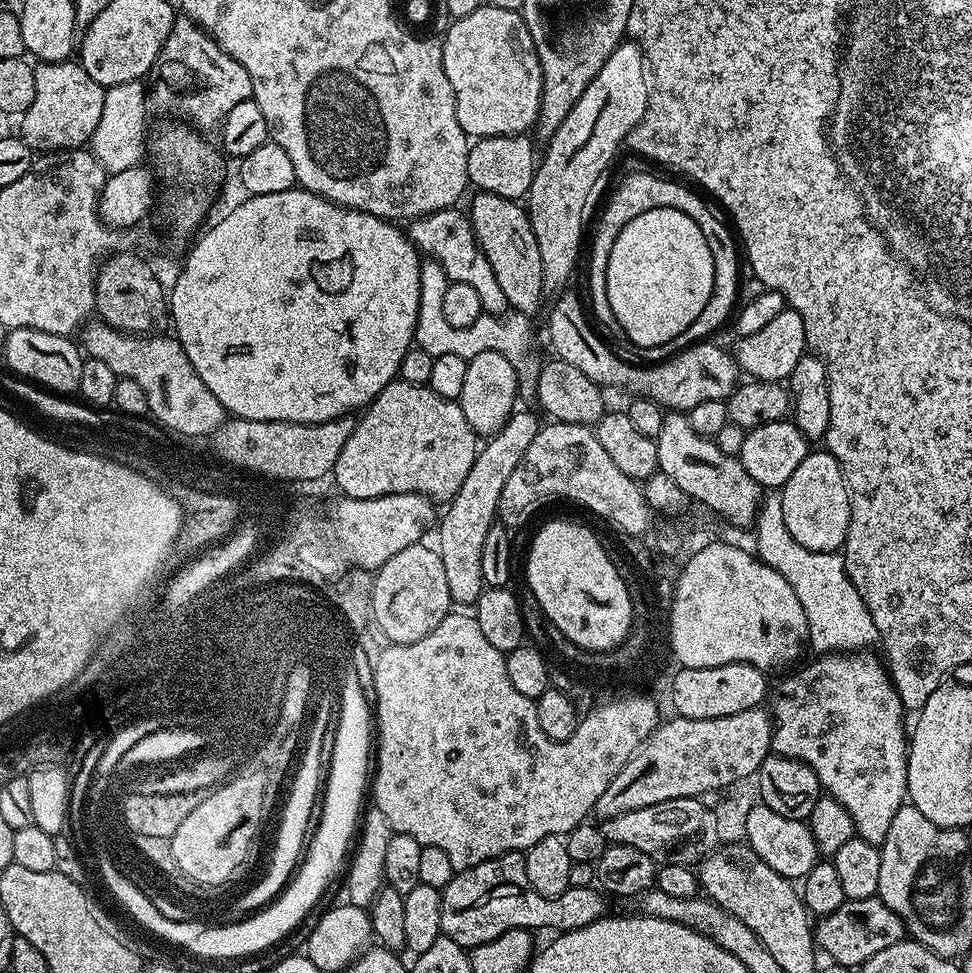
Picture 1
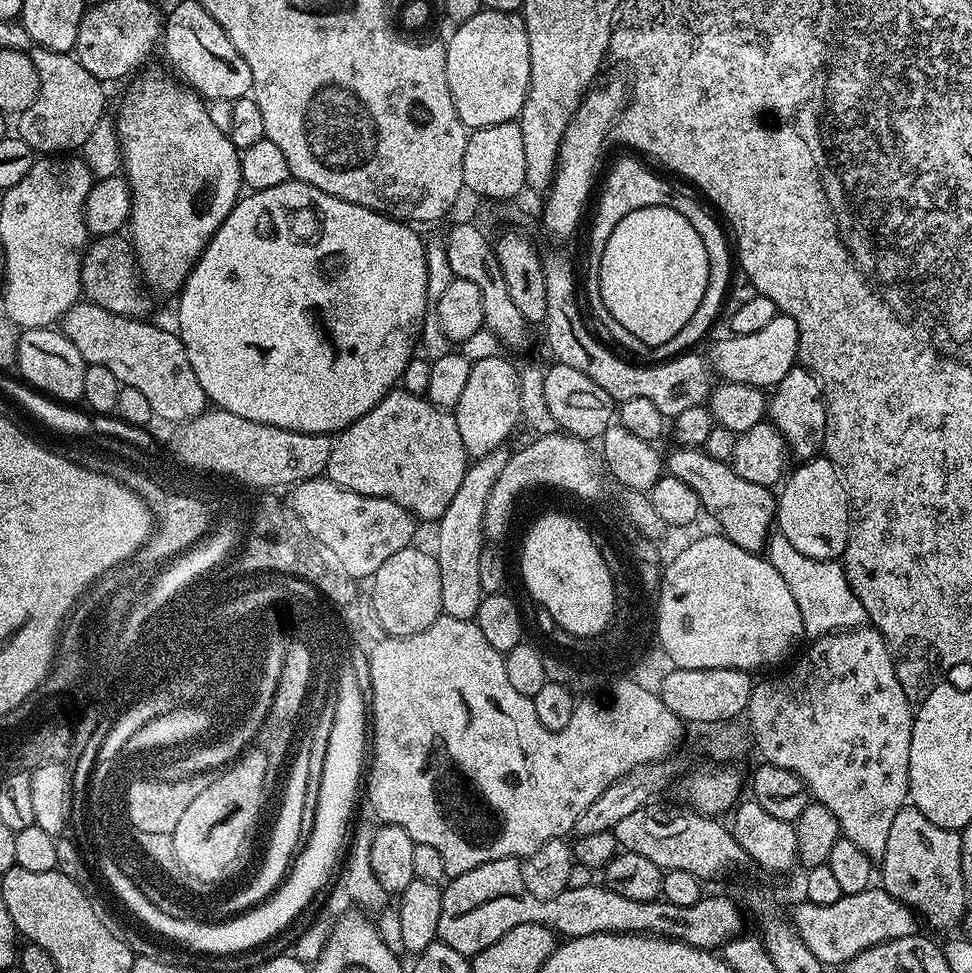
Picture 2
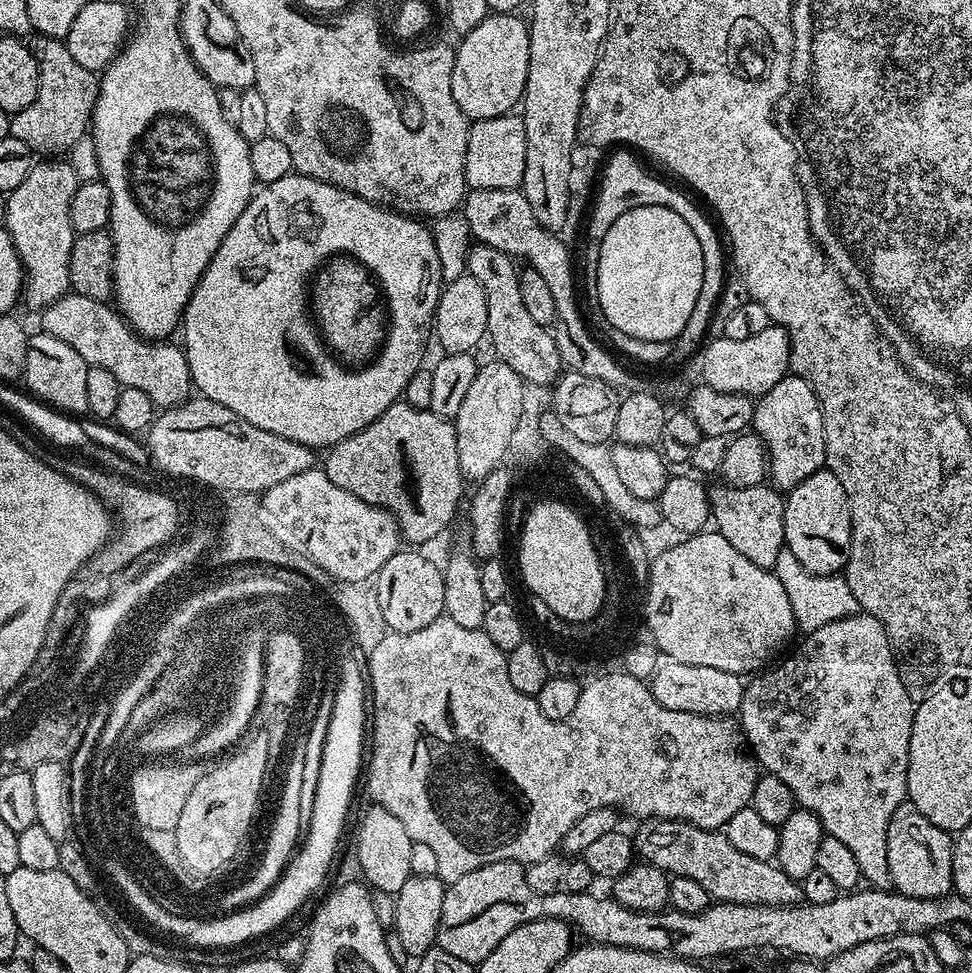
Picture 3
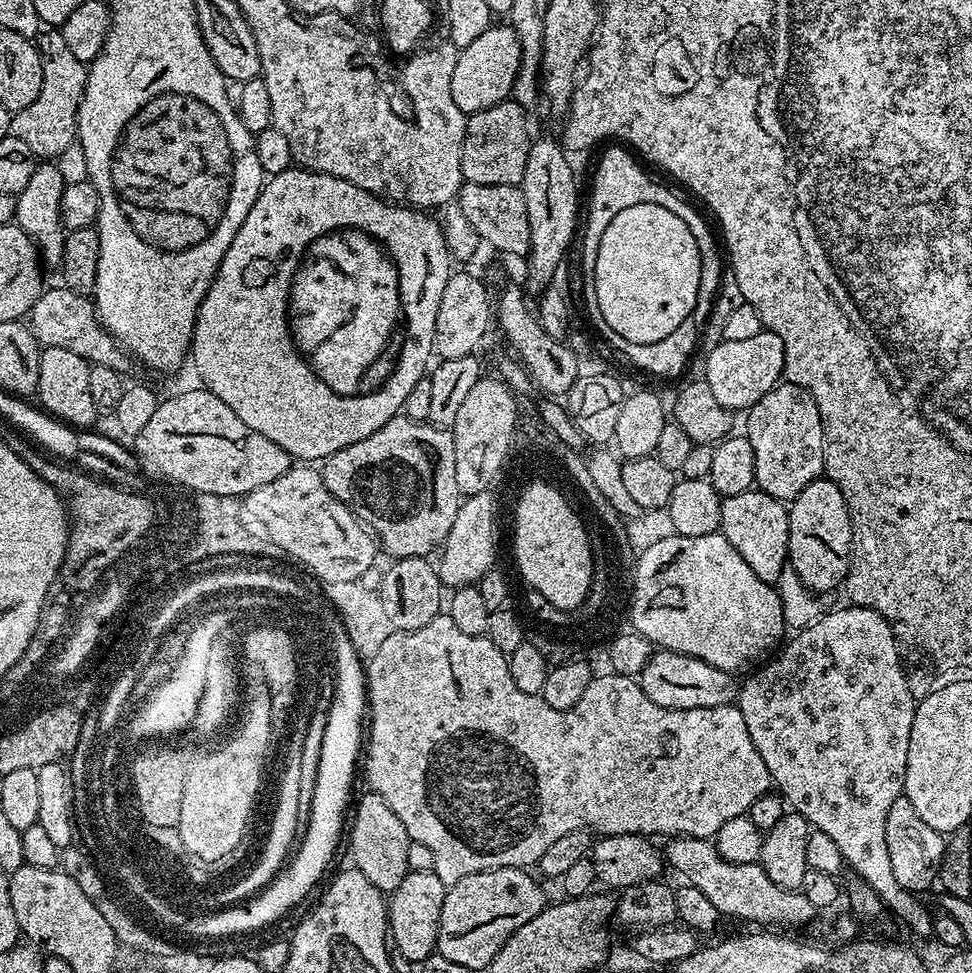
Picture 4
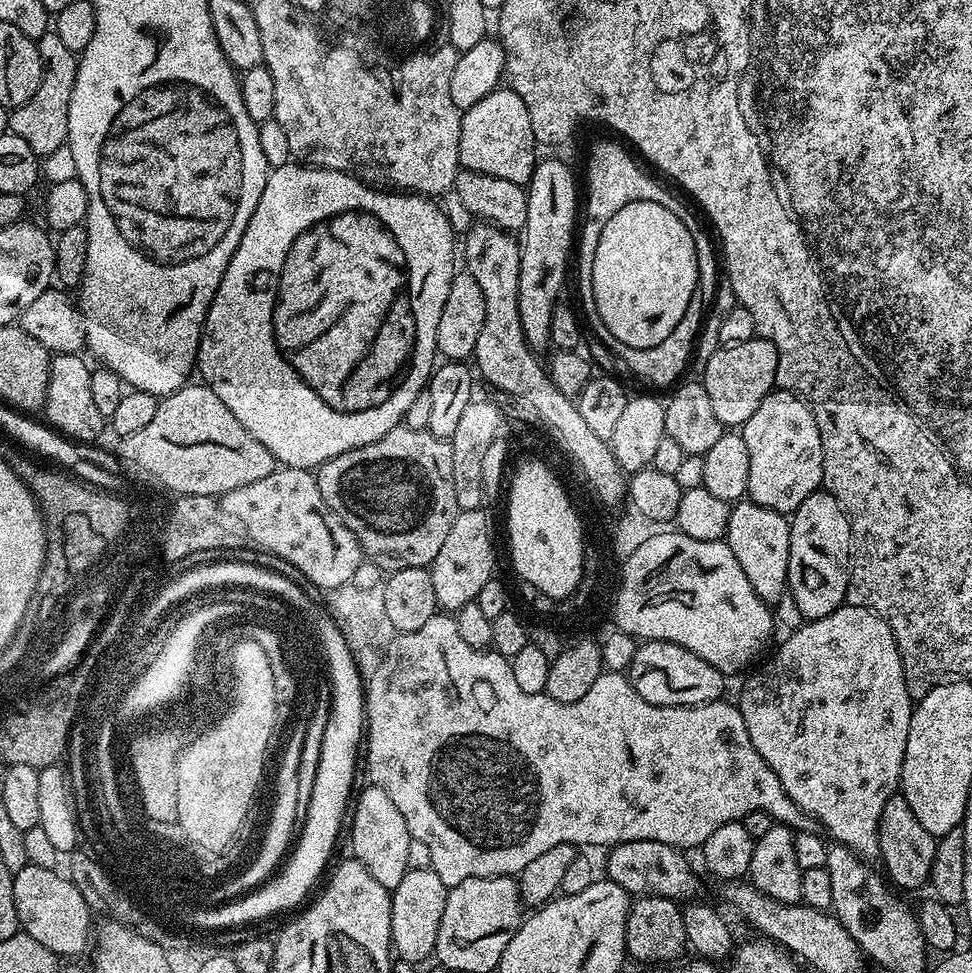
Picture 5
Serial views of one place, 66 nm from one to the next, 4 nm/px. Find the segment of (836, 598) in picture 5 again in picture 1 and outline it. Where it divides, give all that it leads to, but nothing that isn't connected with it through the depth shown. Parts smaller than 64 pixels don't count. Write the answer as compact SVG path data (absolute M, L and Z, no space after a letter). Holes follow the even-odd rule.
M827 450L819 451L809 451L808 456L802 458L802 463L794 469L794 474L790 474L778 495L782 502L782 515L786 517L786 527L792 537L802 542L806 550L835 552L844 547L852 503L838 458Z

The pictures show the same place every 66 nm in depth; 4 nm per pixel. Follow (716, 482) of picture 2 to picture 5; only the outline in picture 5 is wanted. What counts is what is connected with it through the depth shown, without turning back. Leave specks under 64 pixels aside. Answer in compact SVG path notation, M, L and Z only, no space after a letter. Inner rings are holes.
M747 498L735 501L731 509L726 537L728 546L734 552L734 557L738 558L738 563L750 580L754 593L765 604L775 606L785 599L788 592L790 530L792 529L789 517L778 510L758 506Z

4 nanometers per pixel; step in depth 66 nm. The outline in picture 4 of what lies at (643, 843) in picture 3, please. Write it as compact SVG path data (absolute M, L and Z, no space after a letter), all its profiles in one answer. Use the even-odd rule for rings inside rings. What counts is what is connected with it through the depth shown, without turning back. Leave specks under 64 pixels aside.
M678 836L667 841L668 849L662 852L663 859L676 872L685 876L693 888L702 890L710 902L720 911L721 917L737 916L740 920L749 920L752 926L771 926L773 929L792 930L811 922L818 916L818 910L810 906L806 894L795 888L783 888L770 882L770 874L762 870L759 862L754 864L735 864L726 862L718 854L711 839L703 840L693 836Z

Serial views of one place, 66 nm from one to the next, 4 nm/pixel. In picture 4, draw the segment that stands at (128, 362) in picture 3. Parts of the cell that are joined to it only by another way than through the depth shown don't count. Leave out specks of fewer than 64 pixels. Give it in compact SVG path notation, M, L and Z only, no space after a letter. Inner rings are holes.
M45 287L34 302L30 313L30 327L36 335L36 343L44 348L61 348L78 354L78 358L88 361L89 365L110 366L110 370L127 373L130 356L118 343L115 336L100 323L96 305L91 299L66 287Z

